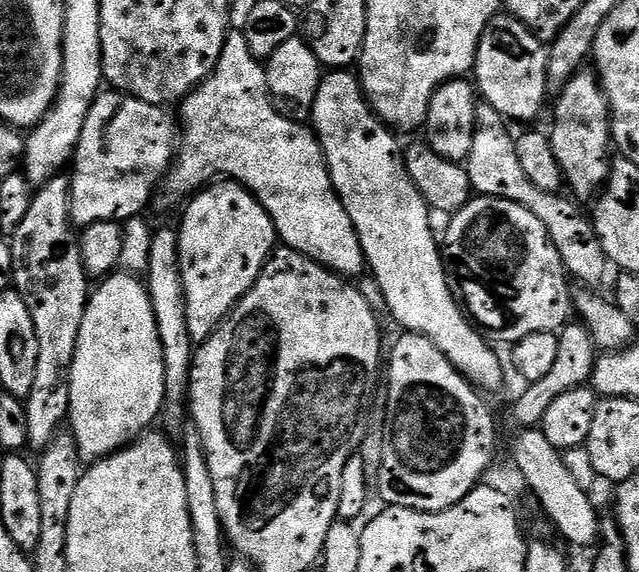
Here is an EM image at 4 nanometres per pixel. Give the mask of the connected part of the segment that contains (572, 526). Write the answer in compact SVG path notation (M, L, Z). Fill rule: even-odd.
M539 428L521 430L512 447L512 455L528 488L542 504L546 517L574 545L593 546L600 537L600 516L590 502L591 494L576 483L572 471L564 463L561 450L552 447Z

